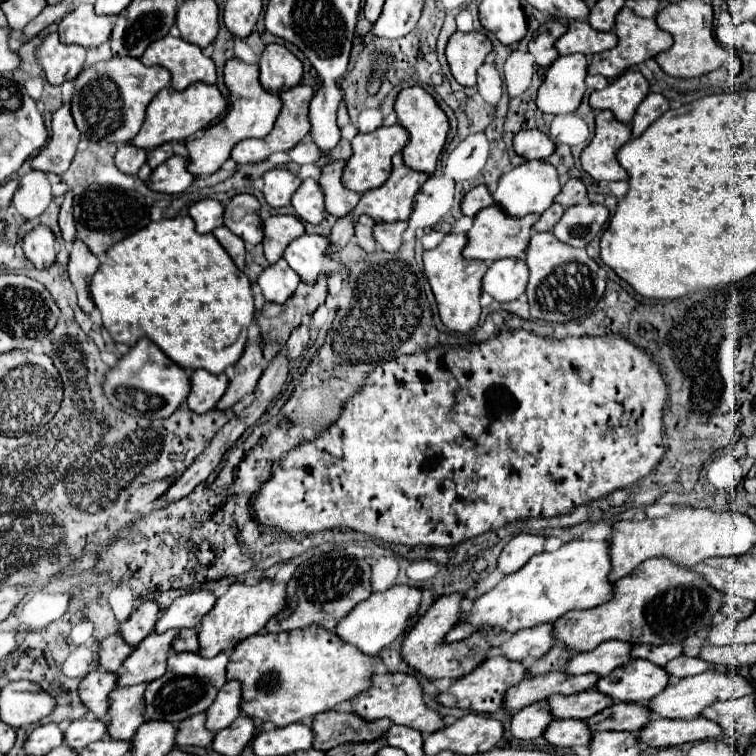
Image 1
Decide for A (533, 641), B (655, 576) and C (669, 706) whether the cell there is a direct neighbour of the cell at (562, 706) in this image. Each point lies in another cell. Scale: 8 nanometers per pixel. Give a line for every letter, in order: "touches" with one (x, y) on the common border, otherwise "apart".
A: apart
B: apart
C: apart

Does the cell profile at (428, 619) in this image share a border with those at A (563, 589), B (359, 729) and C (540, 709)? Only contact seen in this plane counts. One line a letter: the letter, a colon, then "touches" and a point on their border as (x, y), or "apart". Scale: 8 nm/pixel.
A: touches (461, 640)
B: apart
C: apart

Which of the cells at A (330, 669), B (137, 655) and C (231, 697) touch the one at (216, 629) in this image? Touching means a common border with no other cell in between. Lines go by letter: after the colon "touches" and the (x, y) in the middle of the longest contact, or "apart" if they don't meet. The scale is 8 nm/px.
A: touches (245, 638)
B: apart
C: apart

